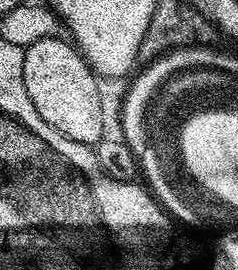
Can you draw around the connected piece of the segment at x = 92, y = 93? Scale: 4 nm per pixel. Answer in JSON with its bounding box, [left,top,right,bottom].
[23,36,102,147]

